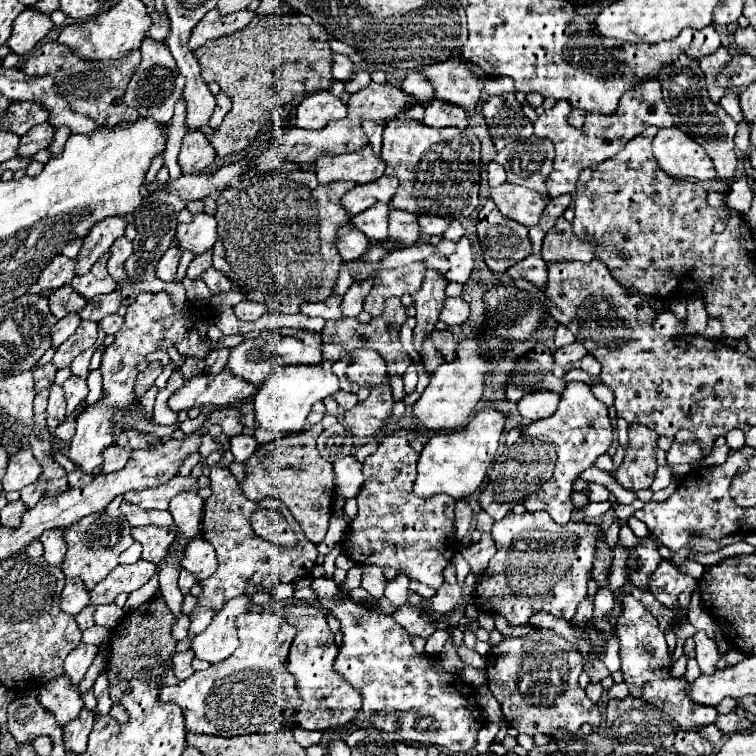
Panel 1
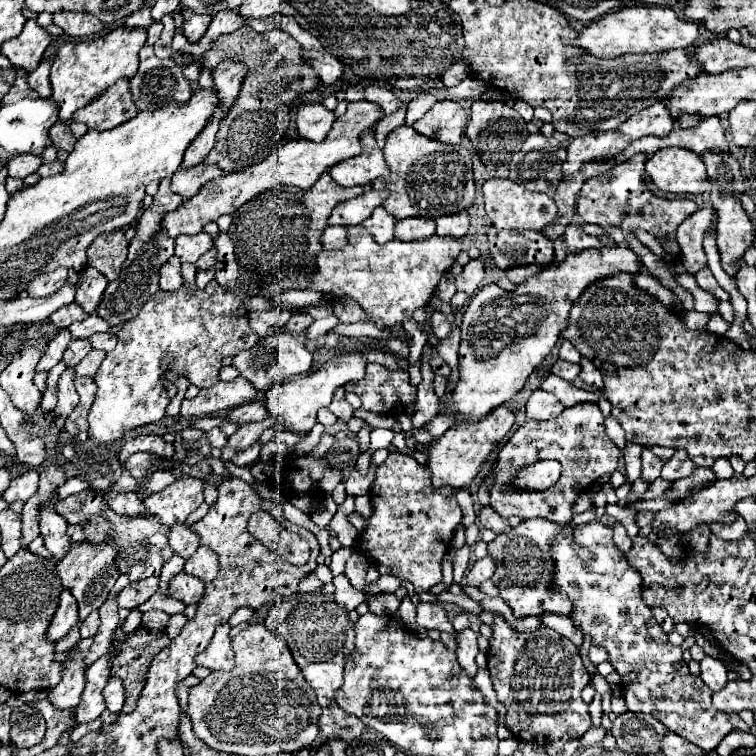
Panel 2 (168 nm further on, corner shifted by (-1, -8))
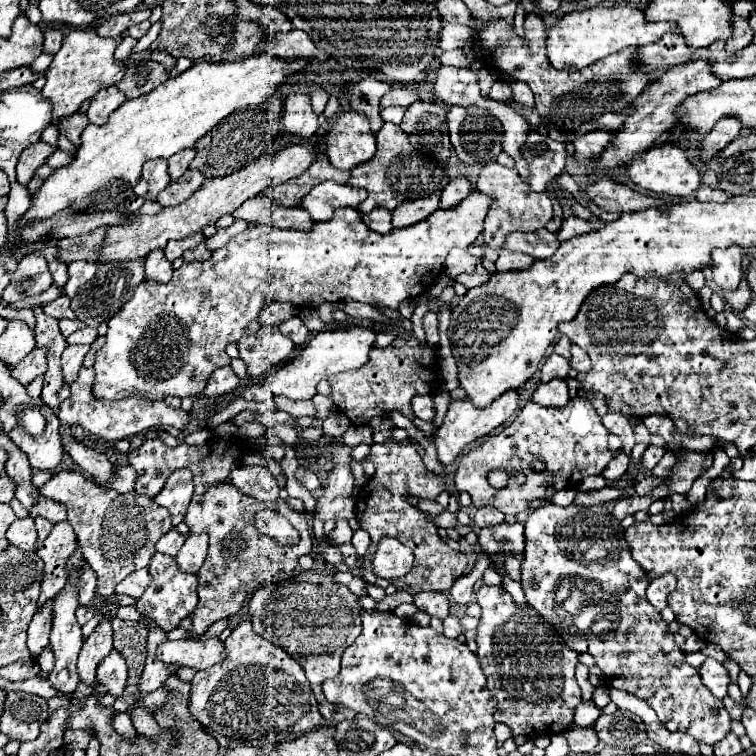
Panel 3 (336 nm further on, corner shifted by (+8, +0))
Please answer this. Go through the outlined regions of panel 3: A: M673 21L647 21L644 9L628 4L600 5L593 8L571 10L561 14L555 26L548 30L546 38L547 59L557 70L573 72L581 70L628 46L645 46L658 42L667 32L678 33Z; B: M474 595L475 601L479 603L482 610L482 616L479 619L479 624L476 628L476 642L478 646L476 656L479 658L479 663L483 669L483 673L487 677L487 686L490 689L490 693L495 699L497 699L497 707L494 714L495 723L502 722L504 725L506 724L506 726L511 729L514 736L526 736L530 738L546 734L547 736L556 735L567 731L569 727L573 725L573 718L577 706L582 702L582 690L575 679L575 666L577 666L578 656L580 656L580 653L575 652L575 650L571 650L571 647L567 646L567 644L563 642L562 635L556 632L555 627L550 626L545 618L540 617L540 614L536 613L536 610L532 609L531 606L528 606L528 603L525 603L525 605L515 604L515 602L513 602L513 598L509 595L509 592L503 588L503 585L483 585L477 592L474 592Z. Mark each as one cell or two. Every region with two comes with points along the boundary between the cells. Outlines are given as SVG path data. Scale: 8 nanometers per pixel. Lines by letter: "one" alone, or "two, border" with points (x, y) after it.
A: one
B: one

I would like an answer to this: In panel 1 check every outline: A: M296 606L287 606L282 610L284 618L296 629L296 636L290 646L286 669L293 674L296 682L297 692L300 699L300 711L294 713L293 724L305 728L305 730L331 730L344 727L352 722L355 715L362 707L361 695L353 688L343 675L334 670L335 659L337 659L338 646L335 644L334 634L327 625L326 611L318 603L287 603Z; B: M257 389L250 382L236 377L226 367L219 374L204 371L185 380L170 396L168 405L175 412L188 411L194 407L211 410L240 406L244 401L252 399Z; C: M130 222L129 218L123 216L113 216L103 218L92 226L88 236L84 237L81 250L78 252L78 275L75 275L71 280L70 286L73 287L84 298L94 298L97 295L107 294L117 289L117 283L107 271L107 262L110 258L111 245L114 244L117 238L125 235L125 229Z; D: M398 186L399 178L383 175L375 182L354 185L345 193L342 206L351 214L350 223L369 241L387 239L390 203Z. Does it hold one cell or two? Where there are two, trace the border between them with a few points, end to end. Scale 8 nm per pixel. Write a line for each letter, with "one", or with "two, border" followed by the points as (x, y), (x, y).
A: one
B: one
C: two, border (109, 251), (105, 251), (85, 273), (78, 275)
D: two, border (389, 205), (380, 202), (374, 203), (352, 217)

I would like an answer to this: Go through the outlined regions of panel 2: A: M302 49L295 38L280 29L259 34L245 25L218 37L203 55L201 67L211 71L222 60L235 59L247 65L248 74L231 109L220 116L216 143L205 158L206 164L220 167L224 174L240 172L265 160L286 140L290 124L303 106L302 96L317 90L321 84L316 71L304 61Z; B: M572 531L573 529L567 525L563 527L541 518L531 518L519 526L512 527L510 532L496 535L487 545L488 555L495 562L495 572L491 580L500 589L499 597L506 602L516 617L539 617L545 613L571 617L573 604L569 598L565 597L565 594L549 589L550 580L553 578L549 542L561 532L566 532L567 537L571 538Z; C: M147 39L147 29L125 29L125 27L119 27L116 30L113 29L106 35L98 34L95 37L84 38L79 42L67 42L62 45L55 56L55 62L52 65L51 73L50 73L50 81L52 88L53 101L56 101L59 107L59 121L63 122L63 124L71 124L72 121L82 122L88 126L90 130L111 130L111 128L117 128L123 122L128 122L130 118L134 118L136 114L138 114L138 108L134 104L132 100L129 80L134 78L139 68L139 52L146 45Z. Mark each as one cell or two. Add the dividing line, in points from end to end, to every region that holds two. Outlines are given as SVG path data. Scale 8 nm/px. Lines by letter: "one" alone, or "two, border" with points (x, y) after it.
A: one
B: one
C: two, border (128, 81), (123, 79), (117, 80), (94, 100), (81, 108), (74, 115), (73, 120)

